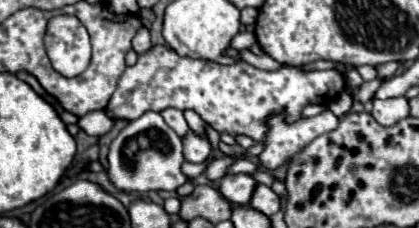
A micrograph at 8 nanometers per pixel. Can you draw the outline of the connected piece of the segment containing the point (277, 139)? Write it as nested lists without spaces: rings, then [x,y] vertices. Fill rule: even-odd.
[[[324,110],[312,118],[298,118],[298,122],[286,122],[282,114],[270,114],[266,118],[266,138],[262,142],[264,148],[258,154],[260,164],[274,170],[284,162],[290,162],[314,138],[334,130],[338,122],[340,120],[330,110]]]

